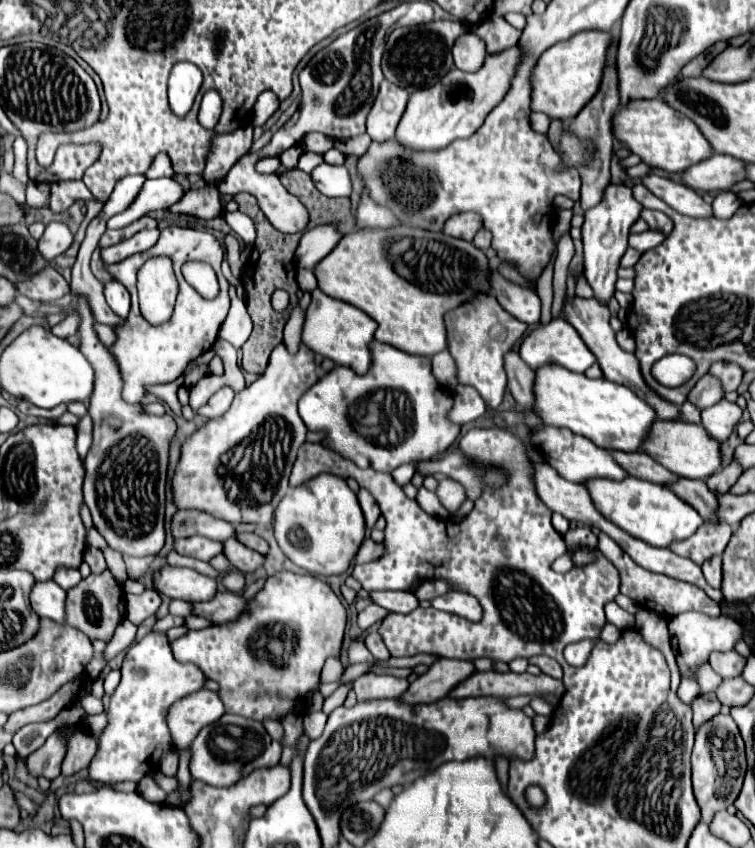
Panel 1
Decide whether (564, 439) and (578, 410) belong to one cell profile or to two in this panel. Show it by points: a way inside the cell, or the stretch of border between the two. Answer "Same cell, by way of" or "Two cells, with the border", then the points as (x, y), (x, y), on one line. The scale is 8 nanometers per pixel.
Two cells, with the border (546, 425), (568, 428), (571, 432), (588, 438), (599, 448), (606, 448), (611, 451)

